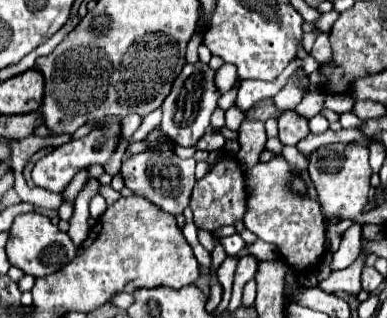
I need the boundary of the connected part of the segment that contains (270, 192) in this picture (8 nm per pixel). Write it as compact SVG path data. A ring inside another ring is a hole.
M282 156L272 158L266 164L256 164L254 168L246 170L246 182L250 182L250 214L246 214L244 224L250 232L254 232L260 240L272 242L278 246L280 256L294 266L294 270L314 270L312 266L322 258L326 252L324 246L324 228L326 220L320 212L320 204L310 198L298 198L288 188L290 180L290 166Z

